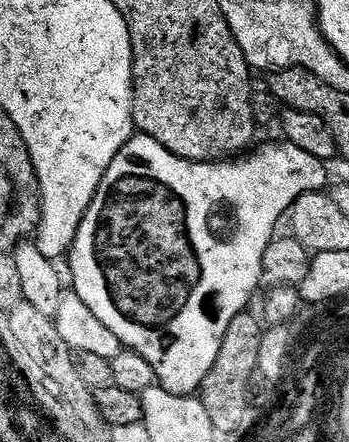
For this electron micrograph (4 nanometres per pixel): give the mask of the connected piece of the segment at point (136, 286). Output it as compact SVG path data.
M133 134L126 146L116 154L114 161L110 161L110 169L106 169L96 190L94 201L78 229L76 240L72 242L71 252L66 259L66 263L72 266L71 290L75 291L78 297L82 297L82 301L86 301L94 317L98 317L98 321L102 321L102 325L106 325L106 329L110 329L110 333L118 337L121 345L127 350L142 353L142 357L146 357L146 361L154 365L157 384L165 387L170 393L195 396L199 392L202 381L206 381L206 373L210 373L214 360L218 358L218 349L222 349L222 337L226 337L230 321L245 314L247 307L244 306L251 301L252 294L262 287L264 258L270 241L277 234L276 222L279 219L281 222L287 216L292 209L292 203L298 201L298 197L327 188L328 171L324 168L327 167L325 160L298 149L298 145L293 143L279 142L268 143L265 147L257 146L251 153L233 158L231 161L191 163L188 159L170 153L148 135Z

